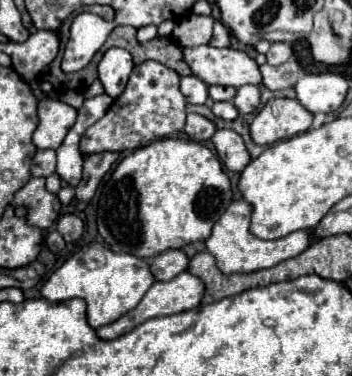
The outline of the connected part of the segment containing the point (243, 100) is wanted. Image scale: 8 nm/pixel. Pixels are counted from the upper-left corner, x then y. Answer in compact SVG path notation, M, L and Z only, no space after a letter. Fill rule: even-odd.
M241 86L237 88L237 96L233 98L233 104L241 114L255 112L259 102L261 102L261 92L257 86Z

